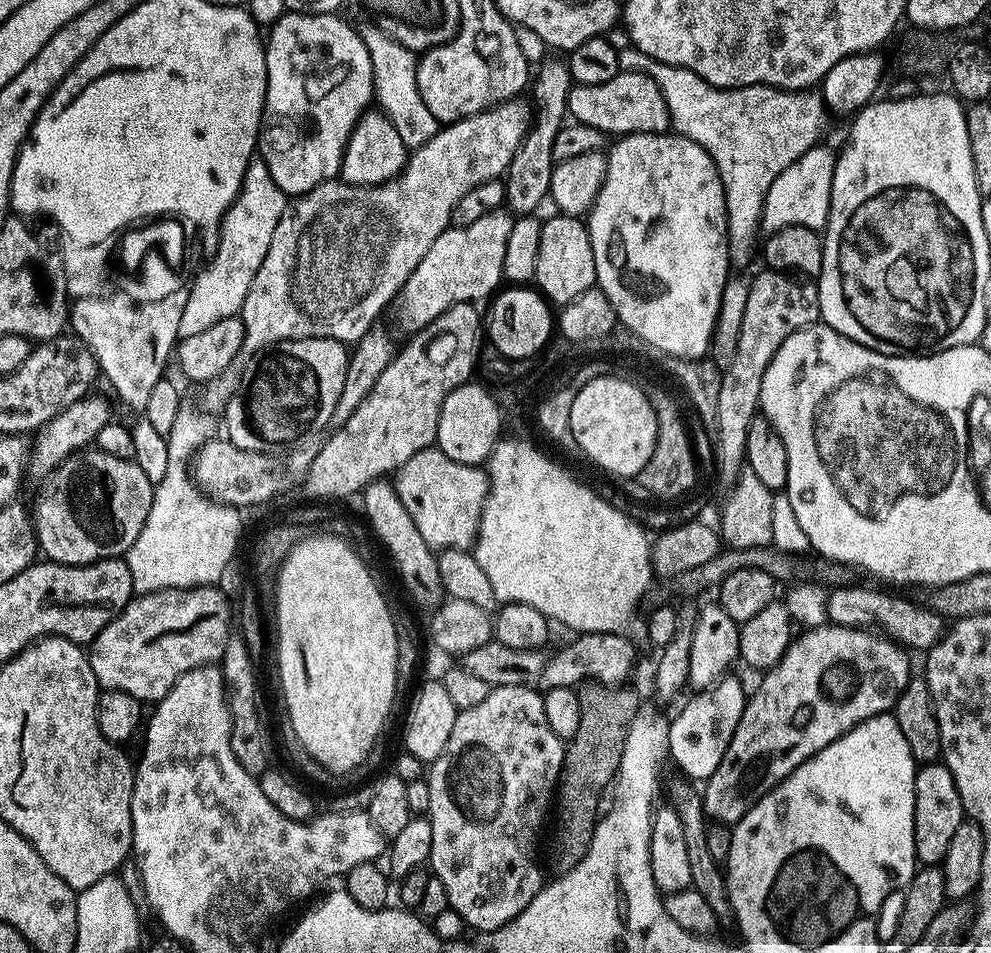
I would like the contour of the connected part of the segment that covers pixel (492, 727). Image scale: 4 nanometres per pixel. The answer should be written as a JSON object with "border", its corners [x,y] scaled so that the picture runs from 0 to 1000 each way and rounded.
{"border":[[[507,720],[490,728],[482,741],[460,748],[450,787],[431,807],[434,846],[430,855],[434,871],[438,871],[432,897],[434,915],[450,930],[453,954],[460,956],[465,967],[477,974],[477,979],[497,978],[514,970],[535,951],[551,927],[541,903],[541,880],[559,839],[570,784],[570,778],[555,766],[548,729],[540,721]]]}

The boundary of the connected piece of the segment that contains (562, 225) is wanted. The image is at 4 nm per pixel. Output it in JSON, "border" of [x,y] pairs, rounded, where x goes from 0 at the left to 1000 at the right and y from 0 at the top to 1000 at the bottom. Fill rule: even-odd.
{"border":[[[557,225],[554,231],[548,232],[539,298],[549,314],[561,321],[574,319],[583,308],[591,308],[591,304],[602,301],[599,262],[592,234],[586,228]]]}

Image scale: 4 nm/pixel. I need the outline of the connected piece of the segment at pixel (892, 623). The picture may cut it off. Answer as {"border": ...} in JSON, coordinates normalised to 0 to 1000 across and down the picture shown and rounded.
{"border":[[[866,613],[846,615],[836,621],[835,652],[855,659],[875,659],[888,662],[891,666],[913,681],[935,685],[955,662],[955,652],[931,633],[920,632],[882,617],[872,617]]]}

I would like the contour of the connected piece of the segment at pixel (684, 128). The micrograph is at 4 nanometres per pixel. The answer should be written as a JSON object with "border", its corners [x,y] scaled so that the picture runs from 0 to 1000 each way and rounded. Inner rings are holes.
{"border":[[[636,49],[624,55],[624,65],[627,72],[632,76],[650,76],[668,94],[668,103],[672,103],[674,112],[674,124],[676,134],[681,142],[694,143],[720,170],[720,174],[727,184],[727,190],[731,196],[731,207],[733,208],[733,229],[735,230],[735,271],[740,278],[751,281],[759,273],[759,268],[764,268],[765,252],[763,247],[768,247],[769,240],[767,230],[769,229],[769,216],[773,212],[773,199],[781,192],[781,187],[797,174],[813,157],[824,154],[828,150],[827,142],[836,134],[838,119],[836,112],[831,110],[831,102],[823,94],[808,94],[796,97],[793,92],[779,92],[775,88],[758,88],[748,92],[721,92],[716,86],[704,82],[691,71],[676,69],[672,65],[664,65],[648,52]]]}

